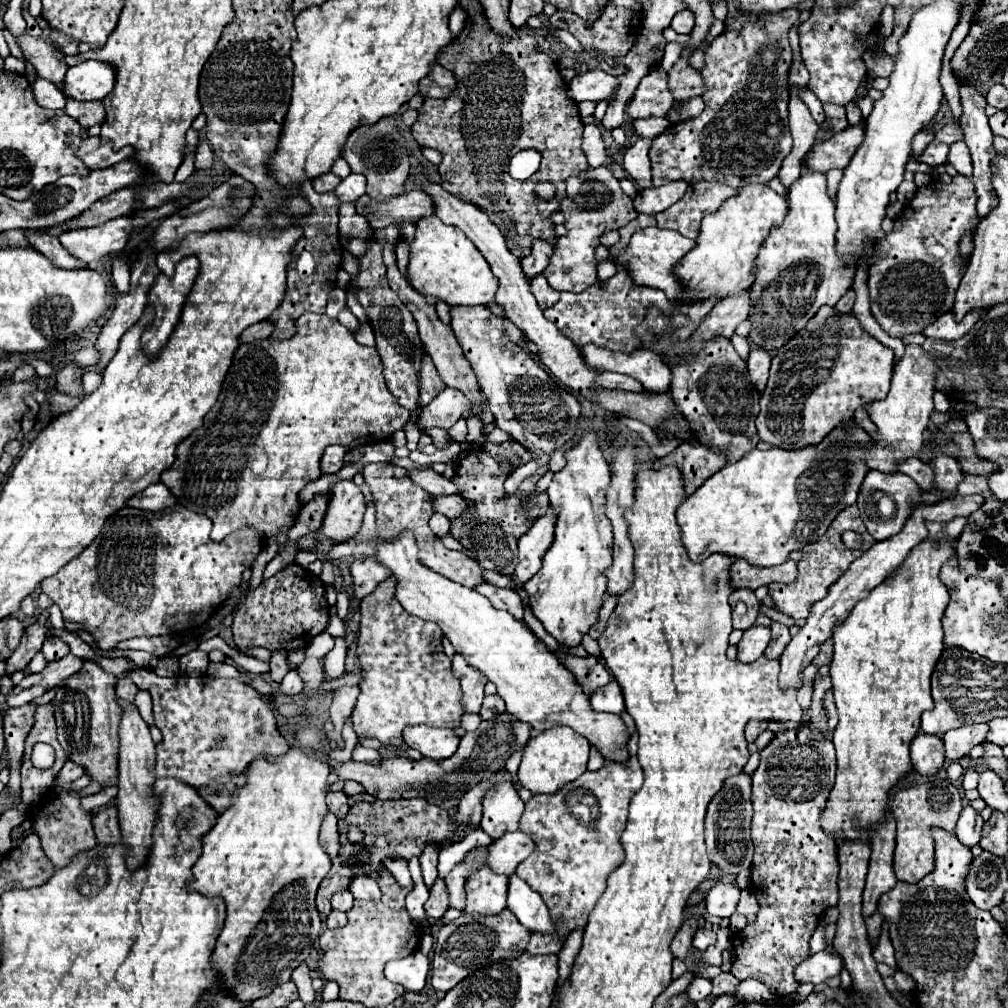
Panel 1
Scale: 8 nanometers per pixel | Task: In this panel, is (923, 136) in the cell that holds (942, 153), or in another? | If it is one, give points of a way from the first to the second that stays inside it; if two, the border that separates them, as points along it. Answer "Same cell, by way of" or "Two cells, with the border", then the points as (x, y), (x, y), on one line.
Two cells, with the border (916, 158), (917, 156), (920, 156), (923, 153), (923, 150), (933, 140), (935, 140)

